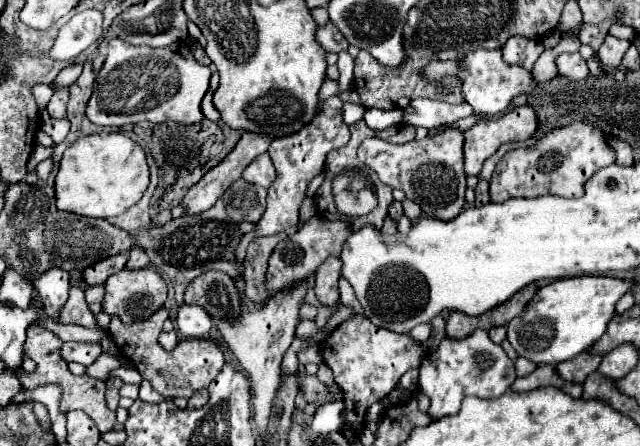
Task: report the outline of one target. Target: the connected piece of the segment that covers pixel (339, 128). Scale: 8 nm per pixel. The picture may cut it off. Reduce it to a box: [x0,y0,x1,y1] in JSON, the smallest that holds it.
[236,97,350,267]

